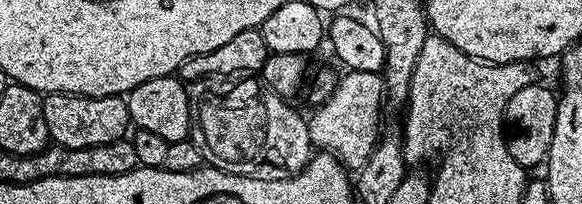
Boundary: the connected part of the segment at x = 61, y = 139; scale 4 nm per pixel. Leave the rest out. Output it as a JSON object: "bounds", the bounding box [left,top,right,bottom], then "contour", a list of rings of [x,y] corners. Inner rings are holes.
{"bounds":[42,93,132,147],"contour":[[[47,93],[43,96],[42,102],[44,120],[48,123],[48,135],[55,145],[100,147],[100,143],[116,143],[127,136],[132,125],[126,97],[122,95],[82,97],[78,93]]]}

